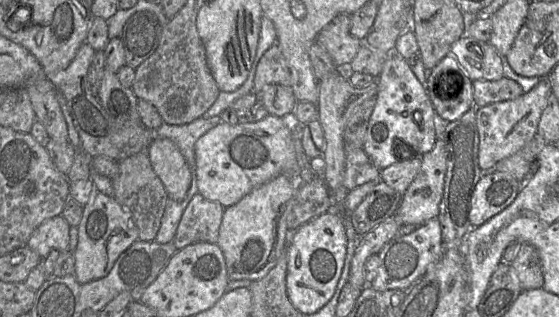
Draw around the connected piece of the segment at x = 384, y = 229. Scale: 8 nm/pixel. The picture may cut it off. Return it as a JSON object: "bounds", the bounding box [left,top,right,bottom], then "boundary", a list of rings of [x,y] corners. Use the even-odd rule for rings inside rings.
{"bounds":[349,216,402,291],"boundary":[[[394,216],[387,218],[377,227],[359,237],[359,243],[355,249],[350,265],[349,282],[357,290],[362,291],[371,284],[365,283],[364,270],[367,259],[378,254],[385,244],[398,236],[402,225]]]}

